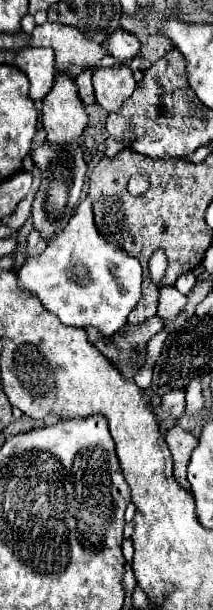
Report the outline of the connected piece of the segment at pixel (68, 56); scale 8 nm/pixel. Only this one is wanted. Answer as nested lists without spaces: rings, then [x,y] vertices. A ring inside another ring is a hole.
[[[44,22],[32,34],[32,46],[50,46],[56,52],[56,68],[68,72],[72,78],[84,70],[94,70],[106,56],[102,44],[92,42],[72,26]]]

